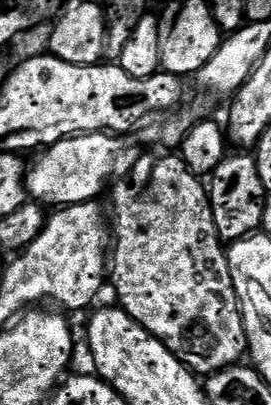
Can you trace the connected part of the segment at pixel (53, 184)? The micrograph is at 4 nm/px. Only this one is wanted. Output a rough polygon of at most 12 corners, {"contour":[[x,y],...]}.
{"contour":[[105,131],[70,135],[26,168],[55,209],[98,200],[119,159]]}

